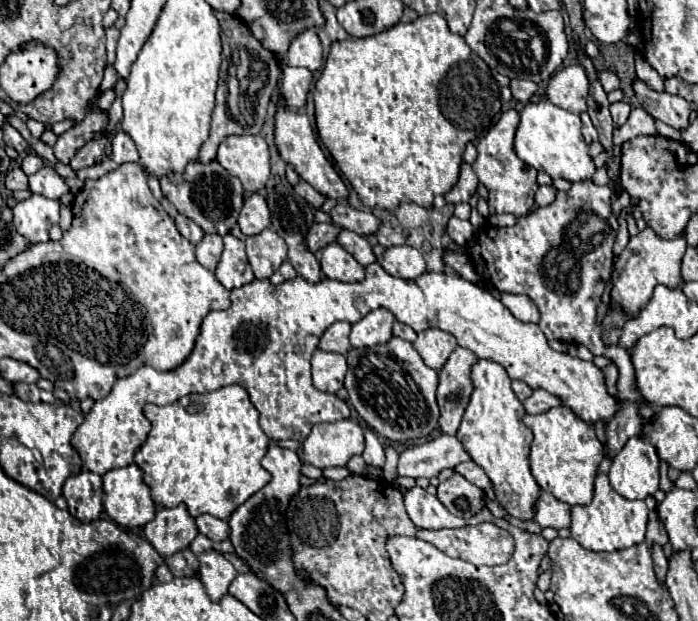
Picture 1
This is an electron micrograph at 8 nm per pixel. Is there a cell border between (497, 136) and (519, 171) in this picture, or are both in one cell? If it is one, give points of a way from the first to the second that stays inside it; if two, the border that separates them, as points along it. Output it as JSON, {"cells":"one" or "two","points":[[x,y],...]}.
{"cells":"one","points":[[504,155]]}

